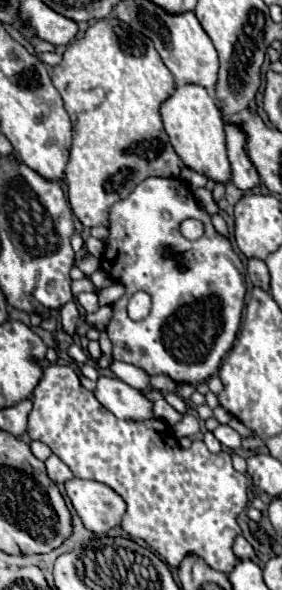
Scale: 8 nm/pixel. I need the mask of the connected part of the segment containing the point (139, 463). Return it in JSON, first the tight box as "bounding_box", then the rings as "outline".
{"bounding_box":[28,365,248,573],"outline":[[[50,365],[32,393],[32,411],[28,415],[28,435],[32,441],[42,441],[58,455],[80,479],[94,479],[112,487],[128,505],[122,519],[122,529],[132,539],[144,539],[154,553],[172,569],[180,565],[184,555],[200,555],[212,569],[230,573],[236,565],[232,551],[234,539],[242,533],[236,517],[248,503],[248,479],[232,467],[226,451],[210,453],[204,441],[194,441],[190,449],[182,449],[172,435],[172,429],[160,419],[120,421],[98,403],[92,391],[84,389],[76,371],[68,365]]]}

